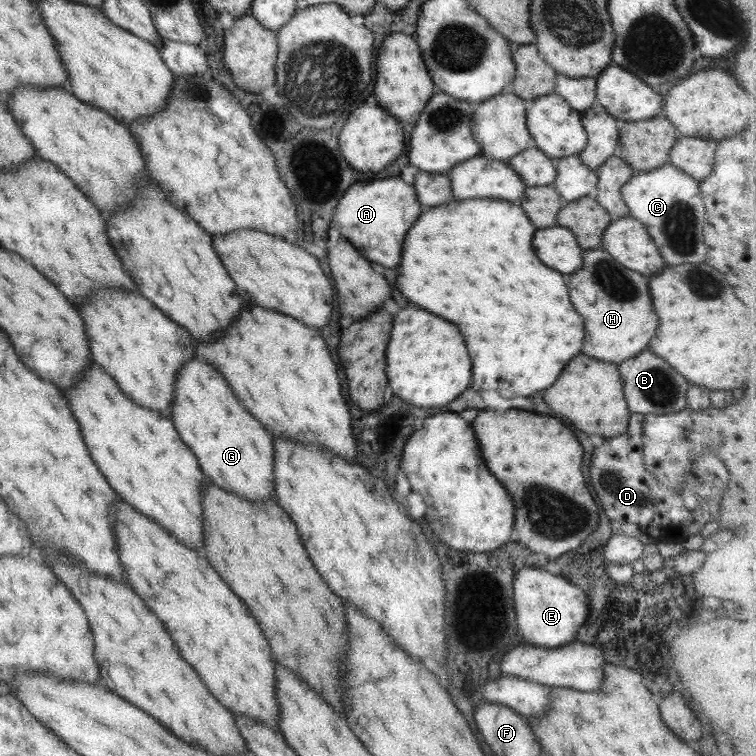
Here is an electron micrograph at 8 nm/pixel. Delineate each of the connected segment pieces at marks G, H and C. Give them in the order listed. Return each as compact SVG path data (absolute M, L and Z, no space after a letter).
M187 362L173 382L169 419L179 438L195 454L201 472L225 492L243 500L273 500L273 444L261 424L233 398L227 382L209 364Z
M602 248L582 251L582 264L569 276L567 290L573 308L583 318L585 338L583 354L614 365L633 358L645 348L657 328L657 316L651 308L648 279L615 261Z
M666 163L647 172L634 173L620 189L627 214L647 229L667 265L697 264L705 260L707 245L703 242L703 228L706 214L698 184L682 170Z

